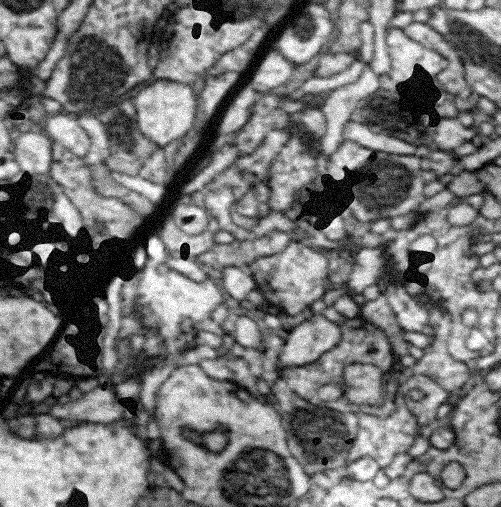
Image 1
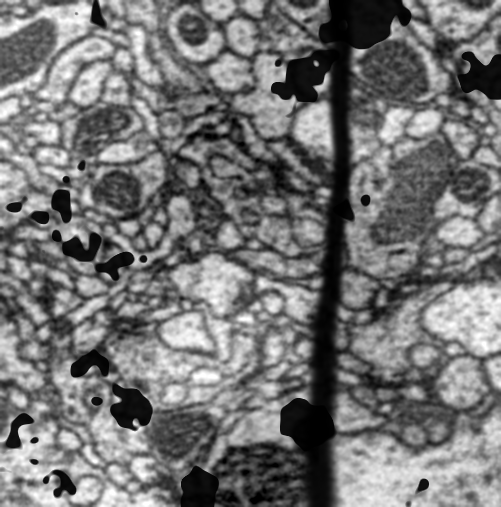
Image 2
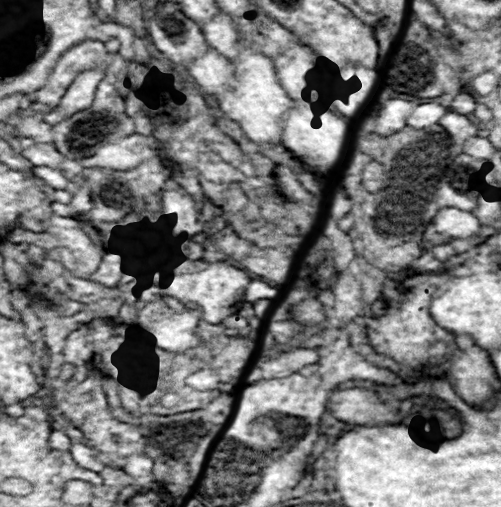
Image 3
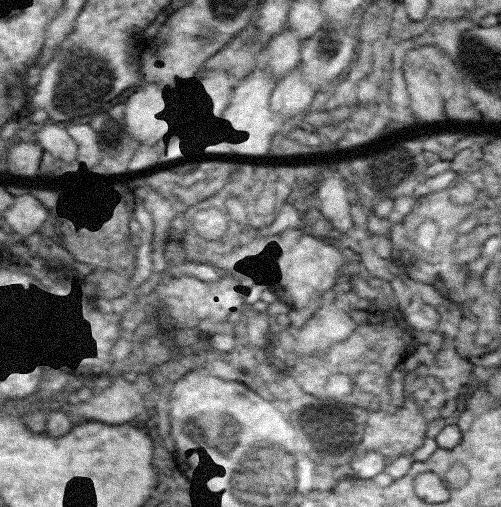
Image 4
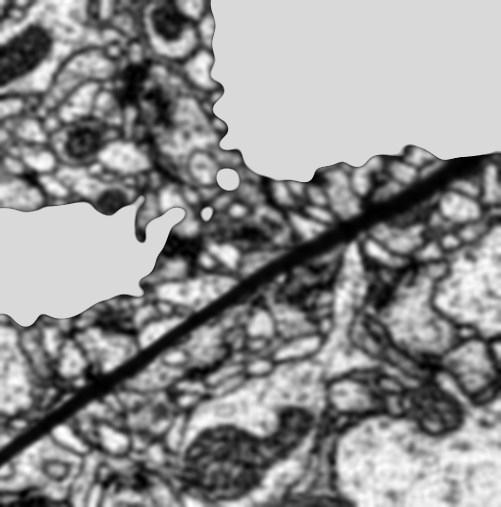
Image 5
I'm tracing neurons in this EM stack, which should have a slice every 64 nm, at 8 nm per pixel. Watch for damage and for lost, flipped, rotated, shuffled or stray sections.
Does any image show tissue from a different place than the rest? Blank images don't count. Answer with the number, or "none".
none

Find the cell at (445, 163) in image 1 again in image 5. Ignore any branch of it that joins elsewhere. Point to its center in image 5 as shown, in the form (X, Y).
(43, 161)

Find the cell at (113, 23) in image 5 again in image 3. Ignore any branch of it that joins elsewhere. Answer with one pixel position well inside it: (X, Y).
(129, 14)

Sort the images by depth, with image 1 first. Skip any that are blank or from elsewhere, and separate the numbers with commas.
1, 4, 2, 3, 5

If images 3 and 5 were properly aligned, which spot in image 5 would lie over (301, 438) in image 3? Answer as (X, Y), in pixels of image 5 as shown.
(305, 433)

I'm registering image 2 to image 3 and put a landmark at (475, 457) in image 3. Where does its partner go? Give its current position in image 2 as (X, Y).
(461, 460)

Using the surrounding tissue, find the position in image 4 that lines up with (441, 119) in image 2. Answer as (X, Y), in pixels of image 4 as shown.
(42, 139)

